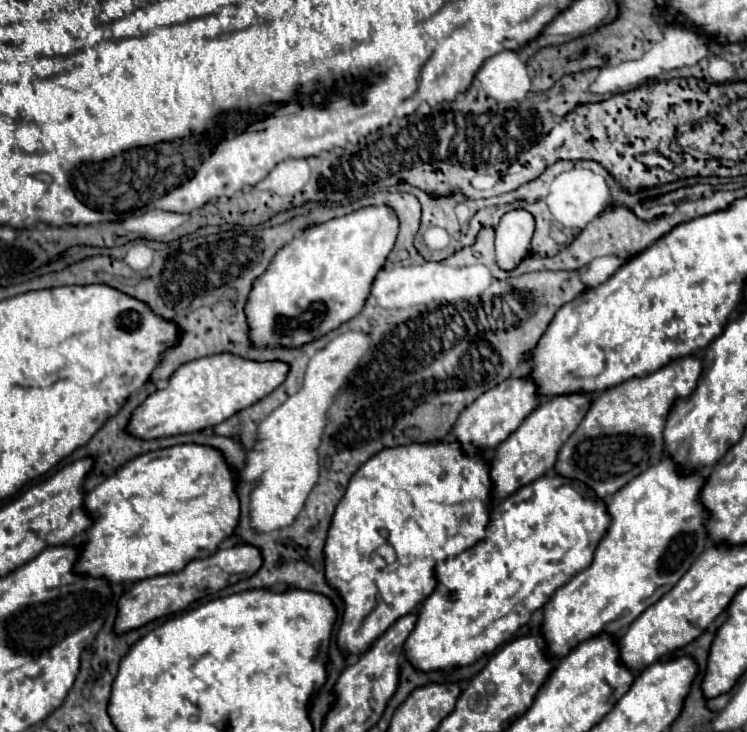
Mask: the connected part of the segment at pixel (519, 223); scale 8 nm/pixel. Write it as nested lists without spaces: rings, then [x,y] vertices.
[[[511,210],[507,212],[499,226],[495,236],[495,248],[497,248],[497,266],[505,272],[519,266],[519,262],[529,256],[529,244],[535,230],[533,216],[525,210]]]

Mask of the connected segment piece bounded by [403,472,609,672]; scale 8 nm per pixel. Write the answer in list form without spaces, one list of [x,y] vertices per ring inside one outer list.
[[[547,472],[529,486],[513,492],[505,502],[497,502],[491,508],[487,534],[471,550],[457,554],[435,566],[437,586],[417,612],[415,628],[405,640],[403,652],[407,662],[419,672],[443,670],[449,672],[459,666],[469,666],[477,658],[491,654],[513,634],[527,624],[531,614],[539,610],[557,588],[565,586],[577,572],[585,570],[593,552],[603,538],[609,524],[605,502],[589,492],[577,492],[565,478],[555,472]]]

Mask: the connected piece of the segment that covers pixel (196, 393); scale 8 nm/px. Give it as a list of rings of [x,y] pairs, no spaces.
[[[217,354],[217,358],[187,362],[171,374],[165,388],[149,394],[133,410],[125,432],[139,440],[153,440],[213,428],[237,414],[237,410],[271,394],[285,380],[287,370],[289,366],[283,362],[249,362],[233,354]]]

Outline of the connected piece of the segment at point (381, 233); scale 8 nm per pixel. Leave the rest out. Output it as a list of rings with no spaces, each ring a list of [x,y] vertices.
[[[367,206],[295,236],[251,286],[245,304],[249,342],[257,348],[301,348],[359,314],[397,230],[399,222],[389,206]]]

